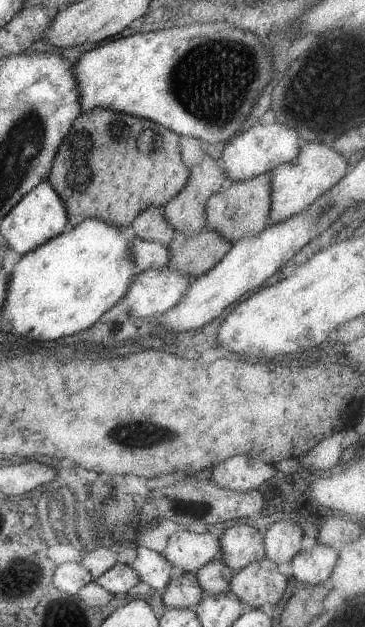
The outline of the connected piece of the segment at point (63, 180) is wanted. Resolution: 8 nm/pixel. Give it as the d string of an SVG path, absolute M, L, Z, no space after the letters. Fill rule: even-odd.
M94 109L76 116L68 129L68 134L56 149L47 176L48 182L64 202L66 222L74 226L83 219L91 218L128 230L132 220L149 206L162 208L184 188L189 176L189 168L184 166L180 156L178 138L179 135L175 132L151 120L128 116L113 110ZM81 168L86 172L84 176L88 176L84 178L88 180L88 184L86 188L76 190L74 186L80 186L76 182L80 182L78 170Z

